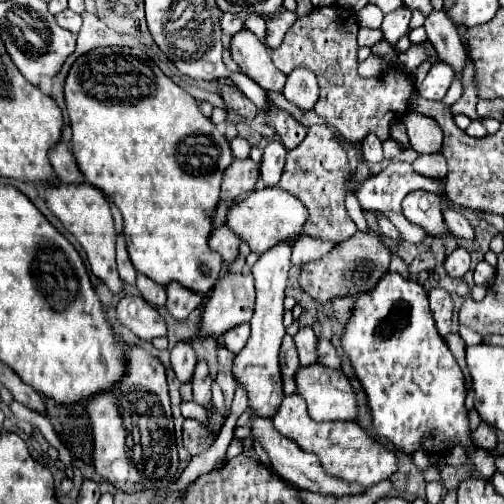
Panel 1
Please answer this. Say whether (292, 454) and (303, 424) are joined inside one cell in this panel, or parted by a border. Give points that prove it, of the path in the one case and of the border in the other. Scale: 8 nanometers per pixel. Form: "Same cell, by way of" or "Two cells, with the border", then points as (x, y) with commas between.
Two cells, with the border (272, 421), (273, 426), (283, 436), (288, 436), (291, 440), (294, 440), (305, 452), (316, 454), (326, 473), (342, 478)

